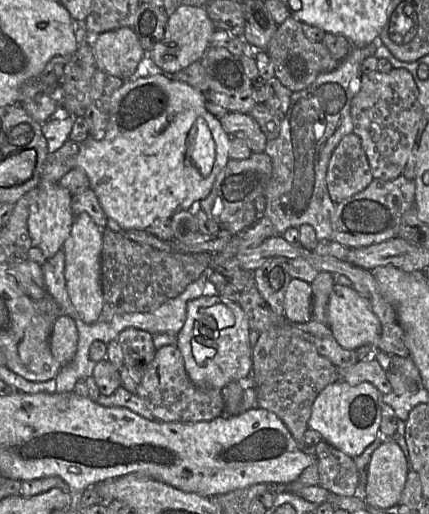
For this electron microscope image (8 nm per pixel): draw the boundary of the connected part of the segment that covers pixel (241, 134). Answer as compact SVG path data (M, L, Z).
M228 112L220 118L221 125L231 138L243 139L254 153L269 148L269 141L260 125L249 113Z

